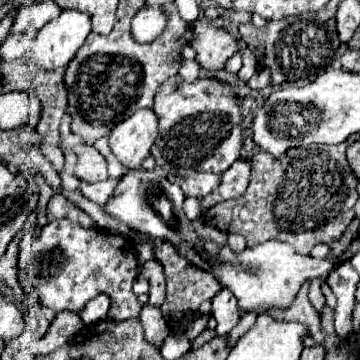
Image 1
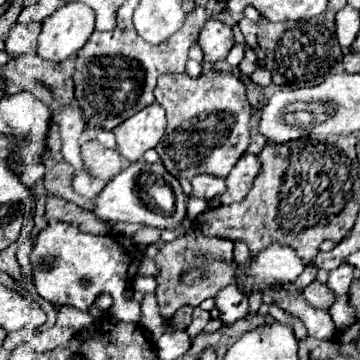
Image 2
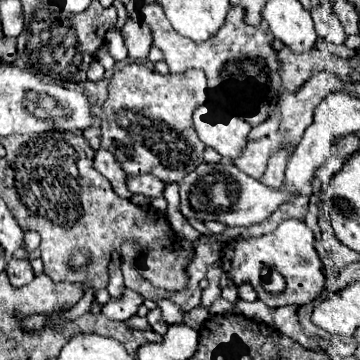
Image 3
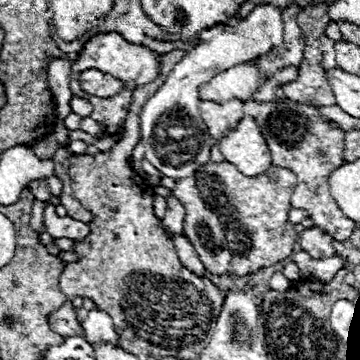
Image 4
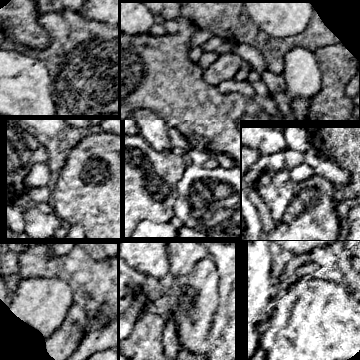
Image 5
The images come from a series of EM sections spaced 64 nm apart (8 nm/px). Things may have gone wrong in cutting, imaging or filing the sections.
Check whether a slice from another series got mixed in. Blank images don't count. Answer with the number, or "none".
none

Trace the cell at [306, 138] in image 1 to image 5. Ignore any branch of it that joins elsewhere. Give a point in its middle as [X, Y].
[14, 85]

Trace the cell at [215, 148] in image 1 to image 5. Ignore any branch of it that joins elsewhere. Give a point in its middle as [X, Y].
[112, 182]

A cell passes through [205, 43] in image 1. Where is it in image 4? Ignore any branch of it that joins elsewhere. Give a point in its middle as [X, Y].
[315, 241]

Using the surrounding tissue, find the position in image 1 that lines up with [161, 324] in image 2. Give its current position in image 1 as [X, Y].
[165, 322]

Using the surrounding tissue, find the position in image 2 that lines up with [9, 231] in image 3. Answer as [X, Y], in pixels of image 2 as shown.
[354, 236]

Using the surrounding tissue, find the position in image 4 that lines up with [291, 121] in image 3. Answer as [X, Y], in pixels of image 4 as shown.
[254, 76]

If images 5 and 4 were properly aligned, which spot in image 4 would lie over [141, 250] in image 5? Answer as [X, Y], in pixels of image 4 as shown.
[254, 154]

